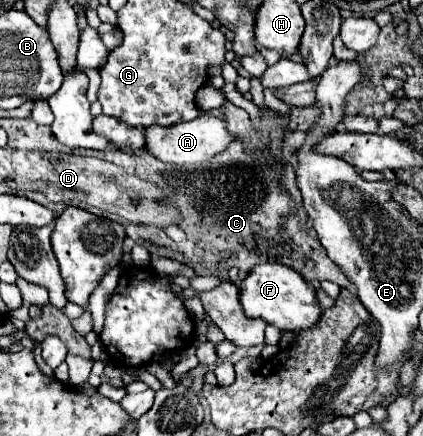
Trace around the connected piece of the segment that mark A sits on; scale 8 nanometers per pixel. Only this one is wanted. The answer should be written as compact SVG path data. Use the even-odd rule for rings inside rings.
M200 114L194 120L178 120L166 128L146 128L146 148L162 162L168 164L204 164L222 152L234 138L226 132L226 122L218 120L216 116Z

